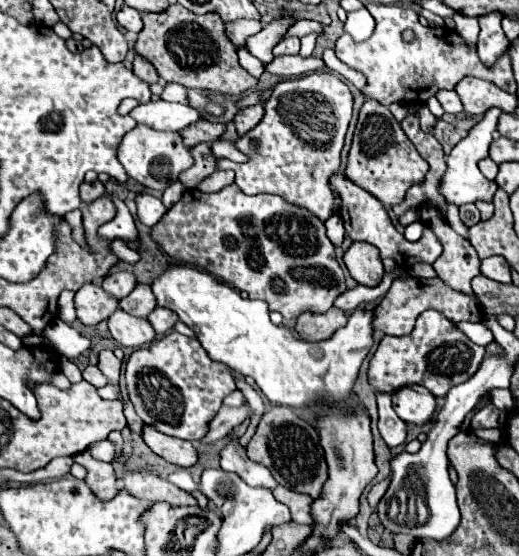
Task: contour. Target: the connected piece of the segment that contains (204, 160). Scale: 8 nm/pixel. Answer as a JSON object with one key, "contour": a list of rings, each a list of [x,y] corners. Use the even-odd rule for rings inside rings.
{"contour":[[[197,144],[195,148],[191,148],[191,156],[195,158],[195,164],[179,176],[179,182],[187,188],[197,188],[201,180],[217,170],[217,158],[213,156],[209,144]]]}

